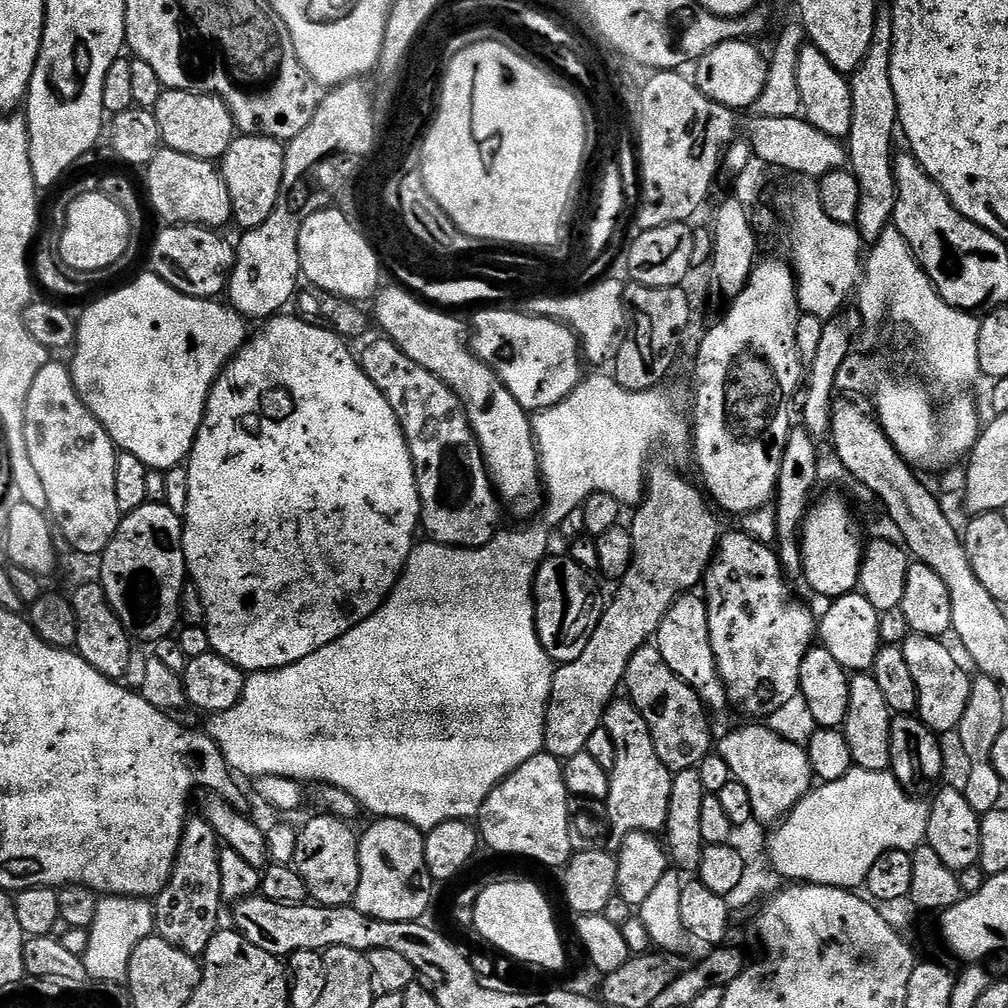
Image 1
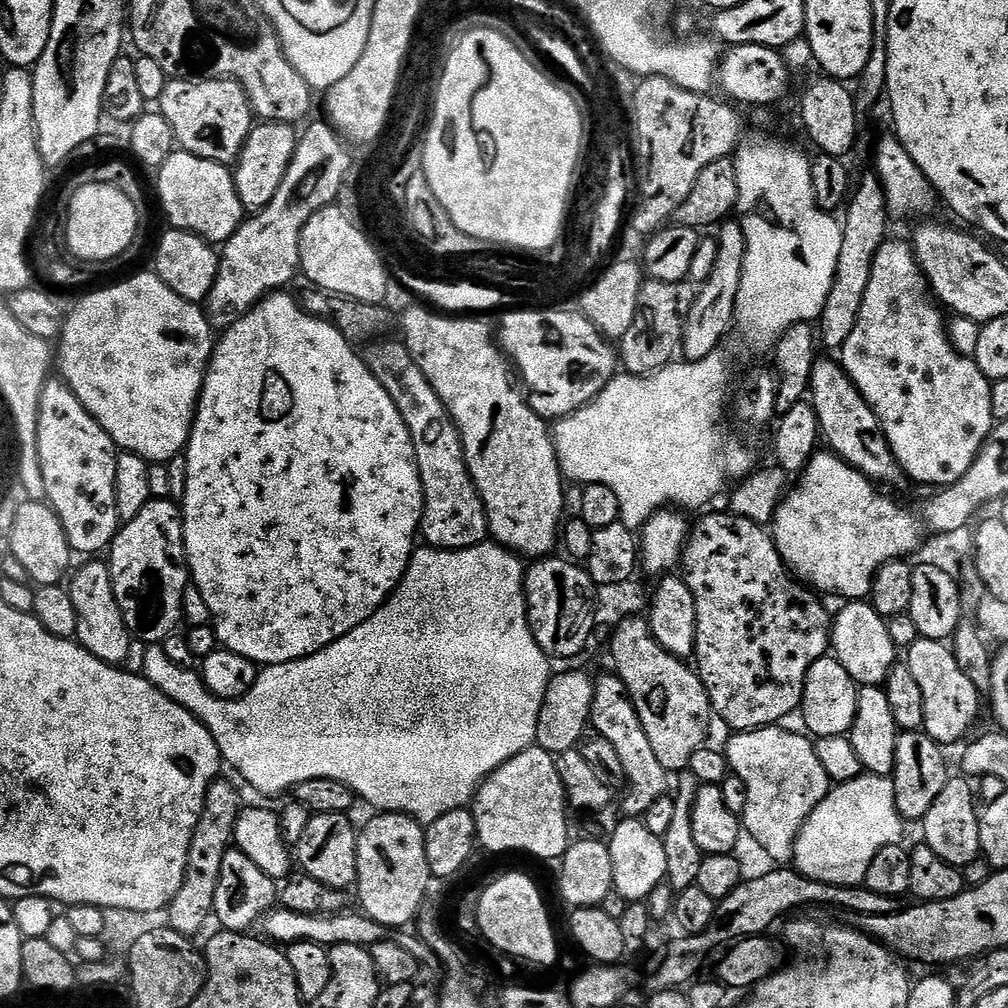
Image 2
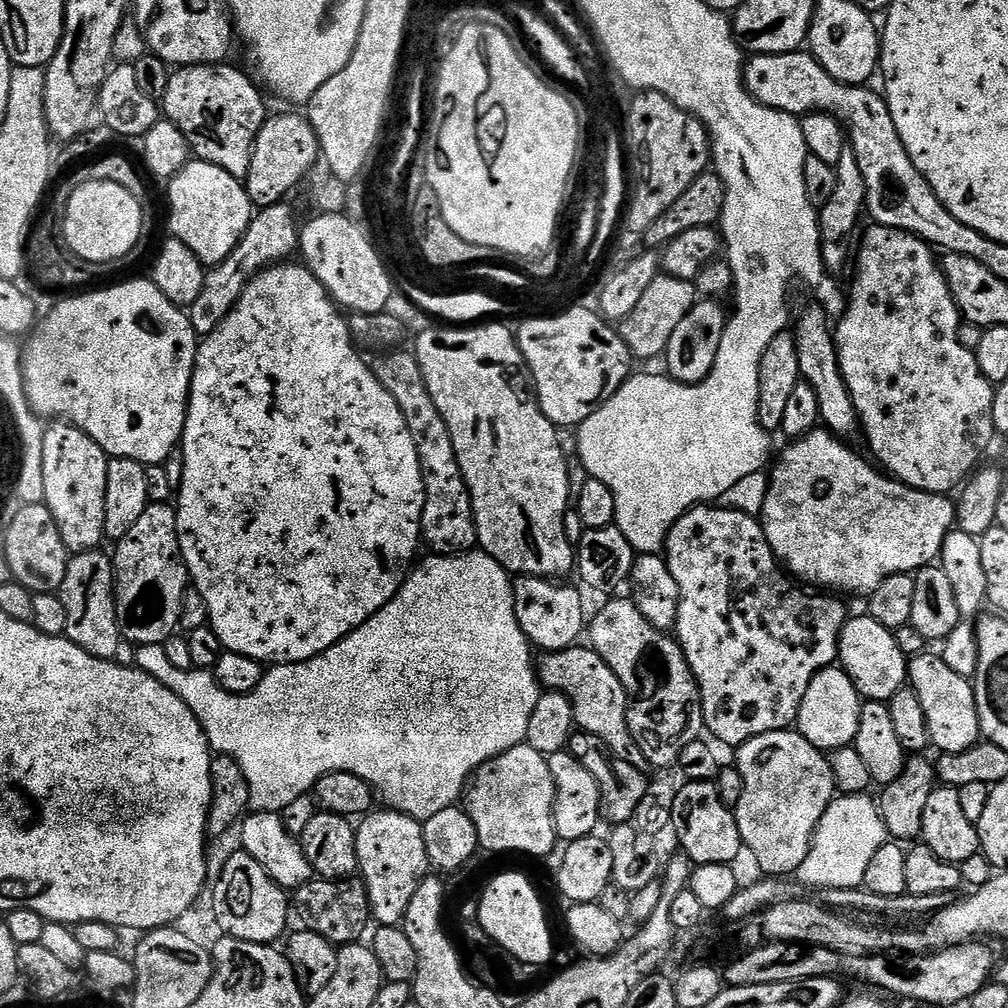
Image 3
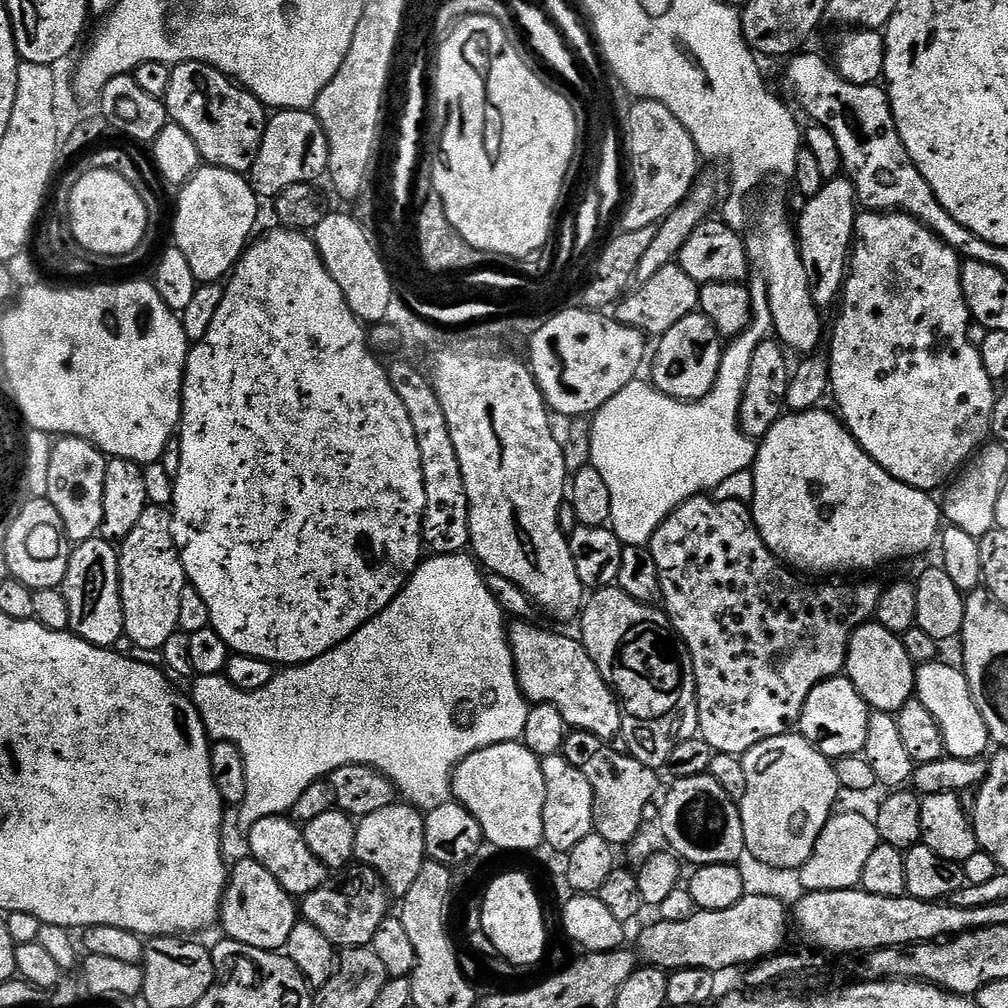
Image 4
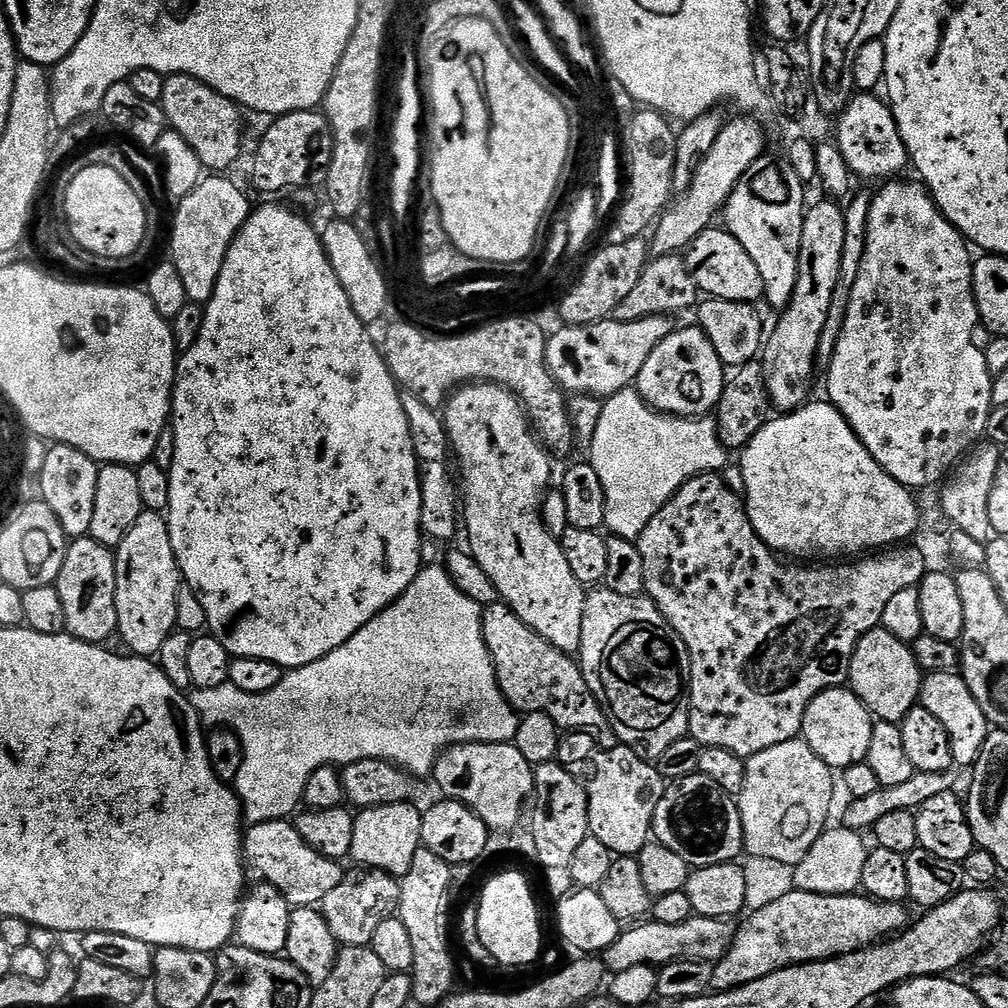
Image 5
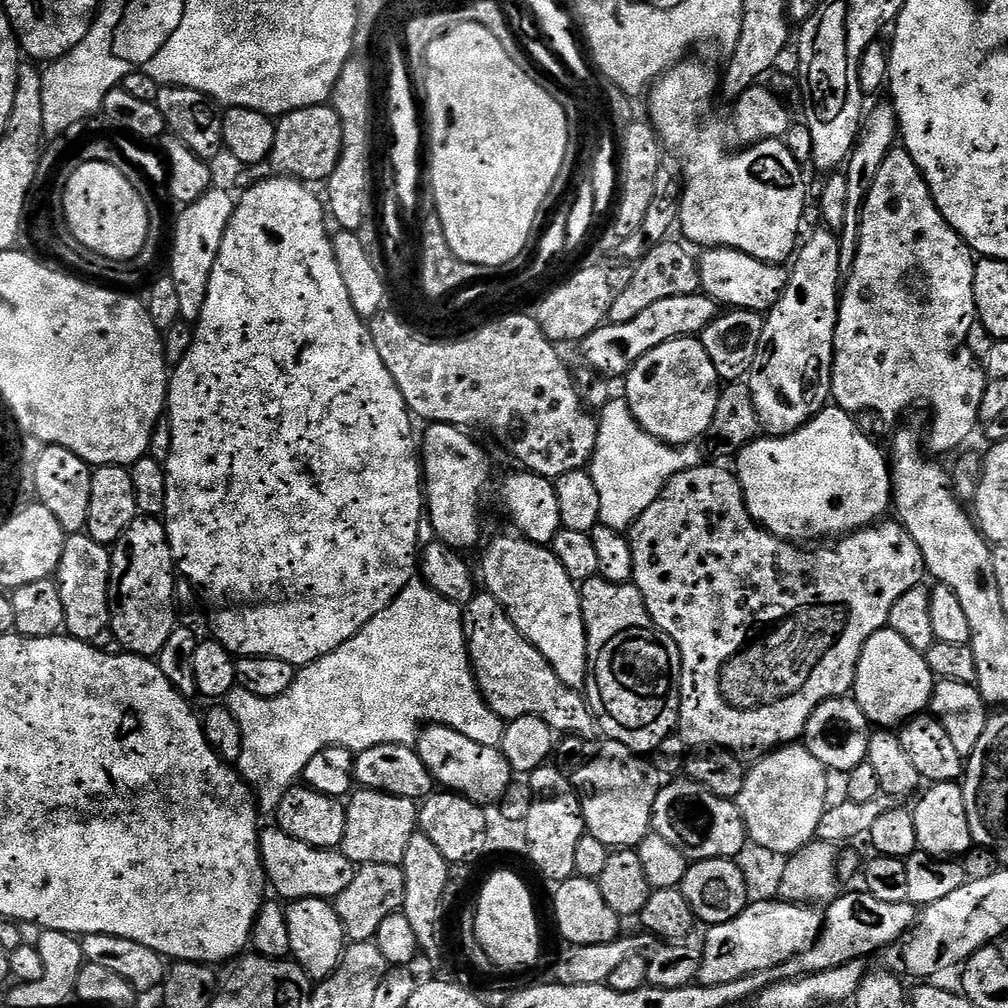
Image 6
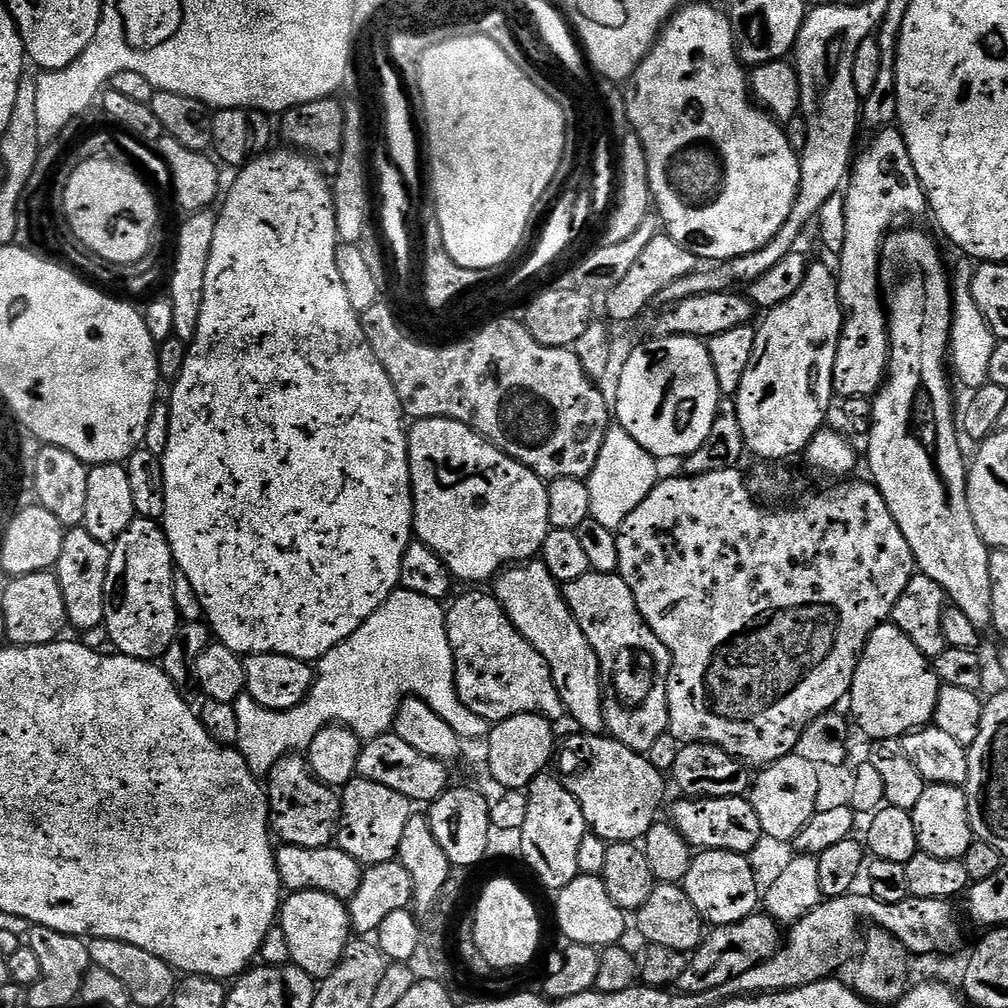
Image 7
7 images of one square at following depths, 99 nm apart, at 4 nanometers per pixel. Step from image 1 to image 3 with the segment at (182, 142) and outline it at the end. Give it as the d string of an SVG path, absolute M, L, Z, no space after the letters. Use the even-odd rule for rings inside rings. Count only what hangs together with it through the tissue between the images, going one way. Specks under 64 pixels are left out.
M225 62L176 68L170 86L166 86L162 112L171 124L182 130L195 159L210 162L234 177L244 178L250 170L254 142L270 109L264 105L263 94L256 89L257 81L230 65Z

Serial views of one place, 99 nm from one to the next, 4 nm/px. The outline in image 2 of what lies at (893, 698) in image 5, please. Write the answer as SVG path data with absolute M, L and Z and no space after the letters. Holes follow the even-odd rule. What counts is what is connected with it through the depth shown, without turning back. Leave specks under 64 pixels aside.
M848 602L843 606L845 608L835 613L832 621L831 651L857 685L883 685L884 679L898 662L898 650L894 642L890 642L887 619L879 616L868 602Z

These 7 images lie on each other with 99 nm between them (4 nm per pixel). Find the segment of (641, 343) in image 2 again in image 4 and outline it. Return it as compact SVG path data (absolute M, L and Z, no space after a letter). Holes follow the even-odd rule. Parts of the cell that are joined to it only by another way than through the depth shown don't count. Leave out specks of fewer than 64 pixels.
M678 262L667 264L662 266L662 270L657 270L648 281L637 283L615 305L614 319L643 332L645 337L659 338L670 330L670 326L682 322L682 318L699 309L700 287L701 285L694 282L694 278L690 278L690 274L686 274L686 270L682 270Z

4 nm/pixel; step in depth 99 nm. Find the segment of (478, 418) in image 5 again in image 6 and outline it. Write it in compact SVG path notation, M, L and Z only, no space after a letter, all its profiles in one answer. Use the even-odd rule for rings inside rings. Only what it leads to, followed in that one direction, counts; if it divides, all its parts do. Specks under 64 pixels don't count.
M511 534L512 536L496 536L488 544L488 549L484 552L484 576L482 572L482 584L487 592L500 603L506 610L506 614L510 618L510 622L514 622L514 626L518 631L527 638L538 650L538 654L542 654L542 658L546 658L546 662L550 662L550 666L558 678L562 678L562 682L566 682L566 686L575 688L577 690L583 689L583 684L586 685L590 680L590 661L588 658L588 635L586 634L586 626L582 618L582 602L580 601L580 589L577 581L570 578L570 574L566 574L565 567L562 562L558 562L558 558L552 553L551 547L535 544L534 541L528 540L525 536L519 534Z

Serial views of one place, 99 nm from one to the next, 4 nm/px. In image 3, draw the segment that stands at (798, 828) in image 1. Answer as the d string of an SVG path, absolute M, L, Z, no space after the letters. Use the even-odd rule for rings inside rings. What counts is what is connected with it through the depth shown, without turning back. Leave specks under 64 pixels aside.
M837 795L825 810L824 817L816 828L809 856L798 873L812 888L858 888L866 878L866 866L870 858L889 839L884 829L884 820L875 799L871 795Z

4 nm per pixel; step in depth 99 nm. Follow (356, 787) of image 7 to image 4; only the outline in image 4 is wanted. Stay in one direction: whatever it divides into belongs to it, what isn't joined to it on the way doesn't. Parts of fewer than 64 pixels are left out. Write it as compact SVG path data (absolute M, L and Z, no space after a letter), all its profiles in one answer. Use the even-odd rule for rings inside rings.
M394 802L382 810L374 810L374 814L359 817L355 859L361 865L372 868L393 897L403 898L408 893L414 878L418 878L418 870L422 870L426 863L427 854L421 809L413 808L407 802Z

